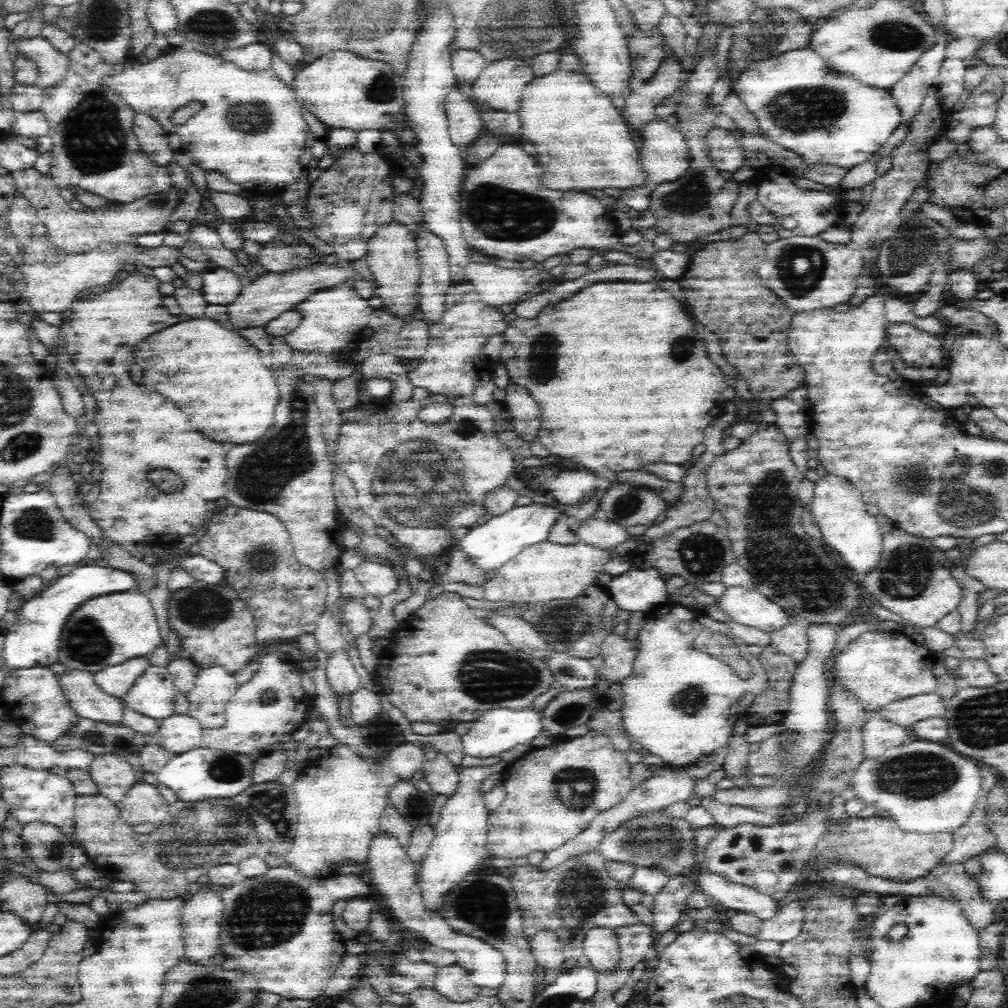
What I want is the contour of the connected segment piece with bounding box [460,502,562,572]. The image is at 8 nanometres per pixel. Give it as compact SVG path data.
M532 502L529 505L516 506L500 516L493 516L494 518L481 526L474 526L462 540L460 547L482 572L496 572L506 562L518 556L522 550L546 541L550 528L561 516L562 514L555 507L540 503Z

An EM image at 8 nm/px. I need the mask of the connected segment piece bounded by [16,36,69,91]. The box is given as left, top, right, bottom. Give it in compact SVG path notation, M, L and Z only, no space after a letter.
M42 36L30 39L21 39L16 47L19 54L28 56L34 61L39 70L38 78L34 85L39 86L43 91L56 86L60 80L64 80L68 70L68 56L59 52Z

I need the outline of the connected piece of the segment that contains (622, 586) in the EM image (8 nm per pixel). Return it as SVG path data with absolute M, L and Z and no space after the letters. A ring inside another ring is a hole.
M632 566L628 572L612 577L605 589L620 610L649 615L659 606L669 604L665 586L664 577L658 569Z

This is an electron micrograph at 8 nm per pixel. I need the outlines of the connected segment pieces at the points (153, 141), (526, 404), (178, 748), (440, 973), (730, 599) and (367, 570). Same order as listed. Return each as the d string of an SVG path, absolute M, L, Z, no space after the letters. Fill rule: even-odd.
M135 113L133 120L132 130L139 140L142 151L155 165L166 167L170 164L175 150L170 147L169 133L158 124L154 117L146 113Z
M508 386L506 388L506 402L508 402L507 410L510 412L512 422L514 422L514 430L522 437L522 440L530 444L538 436L538 428L540 428L540 408L538 404L532 400L532 396L524 394L526 388L522 386ZM534 426L534 434L524 434L528 430L532 430Z
M174 714L160 721L158 744L169 753L179 755L200 748L203 731L201 724L192 716Z
M456 964L439 967L434 976L434 990L452 1002L468 1002L481 990L469 977L469 973Z
M730 588L724 590L717 599L717 605L736 623L772 633L784 628L792 618L779 604L760 594L755 588Z
M365 560L353 568L353 572L368 596L381 599L394 594L398 588L400 577L392 566Z

